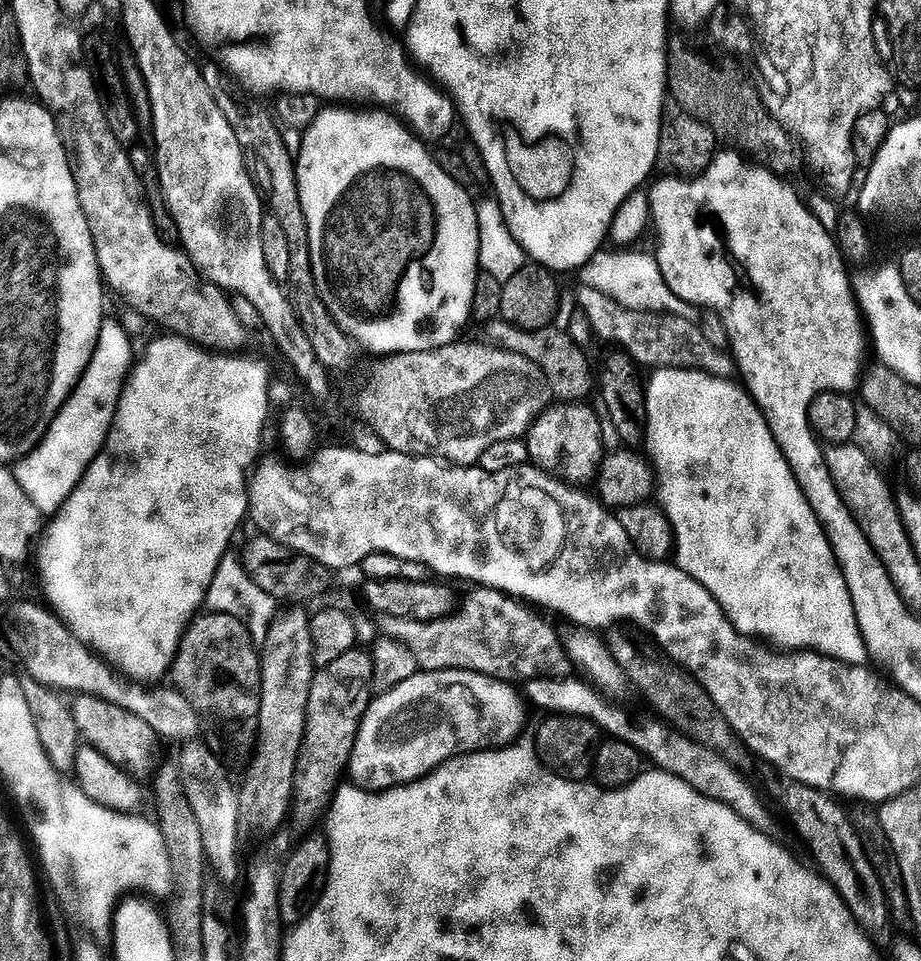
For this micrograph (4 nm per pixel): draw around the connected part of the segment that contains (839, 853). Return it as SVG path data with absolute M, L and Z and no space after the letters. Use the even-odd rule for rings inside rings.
M774 780L770 794L780 802L797 834L806 842L823 877L839 892L841 899L852 912L860 927L873 930L882 927L888 920L888 898L884 884L864 848L861 838L854 833L845 814L834 809L835 797L824 789L806 783Z

